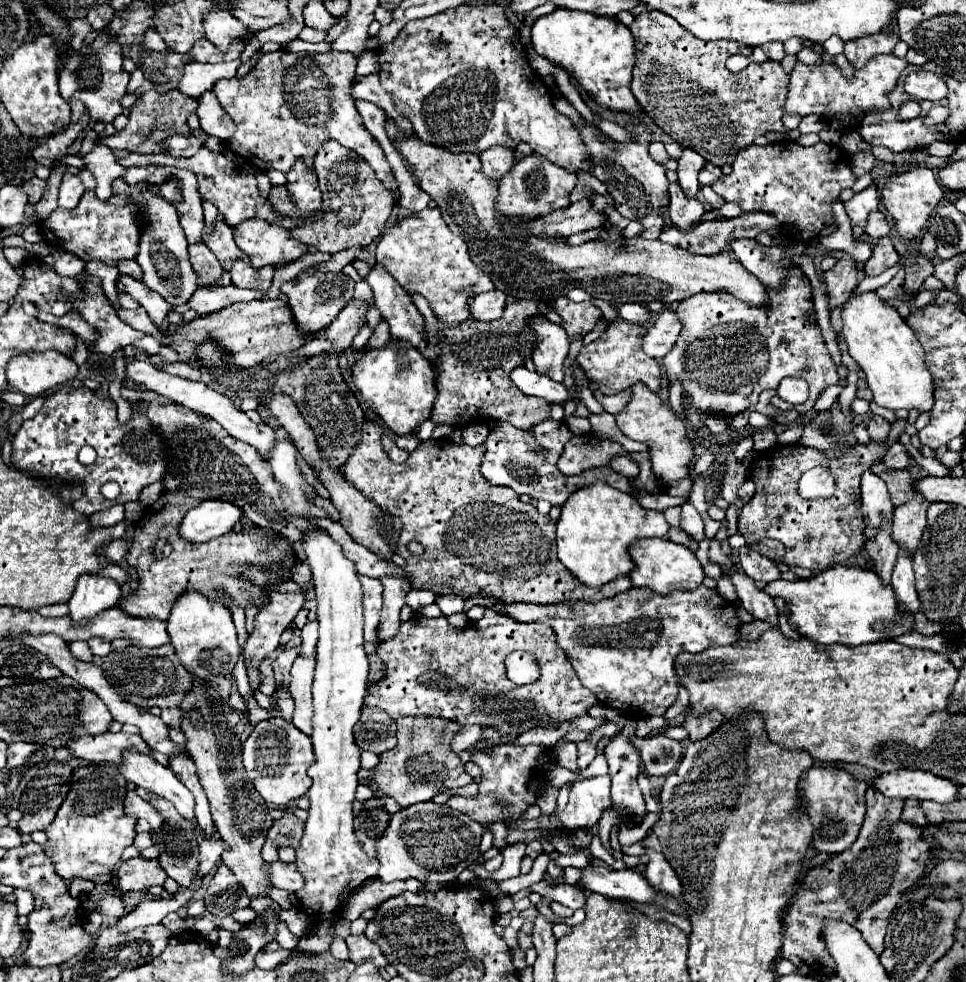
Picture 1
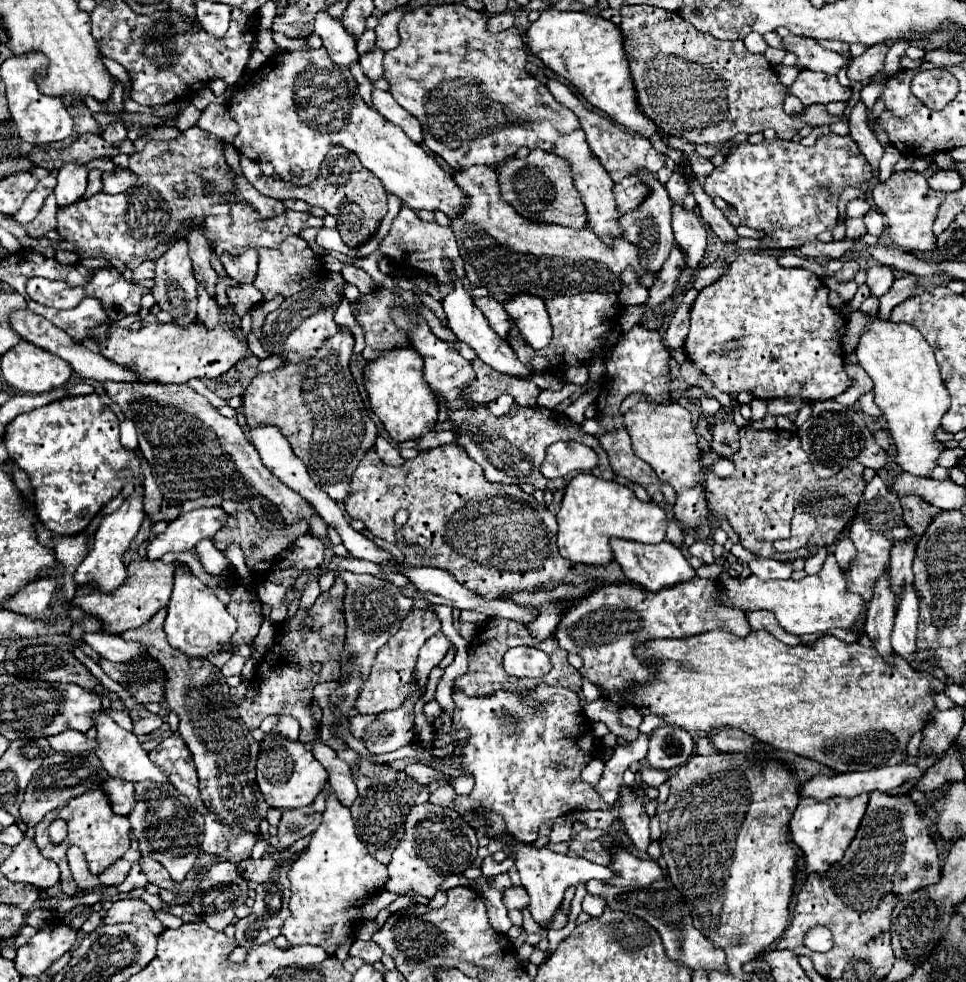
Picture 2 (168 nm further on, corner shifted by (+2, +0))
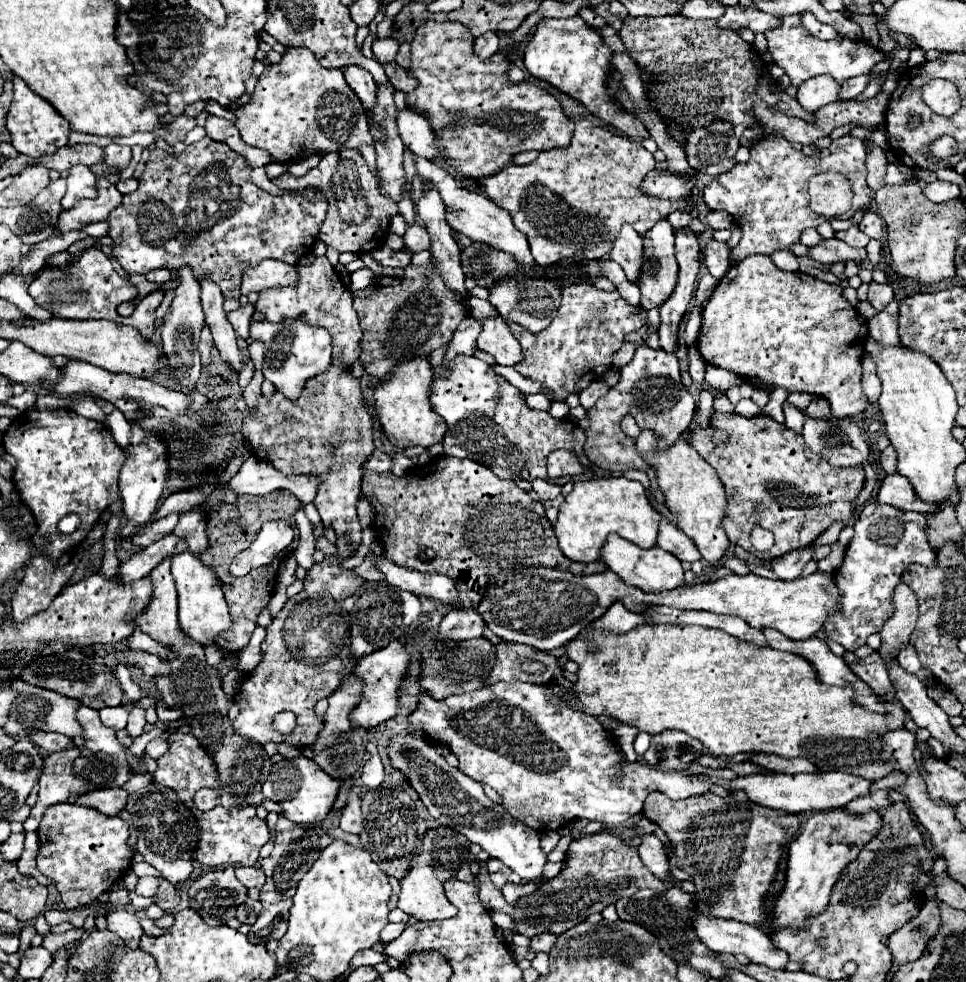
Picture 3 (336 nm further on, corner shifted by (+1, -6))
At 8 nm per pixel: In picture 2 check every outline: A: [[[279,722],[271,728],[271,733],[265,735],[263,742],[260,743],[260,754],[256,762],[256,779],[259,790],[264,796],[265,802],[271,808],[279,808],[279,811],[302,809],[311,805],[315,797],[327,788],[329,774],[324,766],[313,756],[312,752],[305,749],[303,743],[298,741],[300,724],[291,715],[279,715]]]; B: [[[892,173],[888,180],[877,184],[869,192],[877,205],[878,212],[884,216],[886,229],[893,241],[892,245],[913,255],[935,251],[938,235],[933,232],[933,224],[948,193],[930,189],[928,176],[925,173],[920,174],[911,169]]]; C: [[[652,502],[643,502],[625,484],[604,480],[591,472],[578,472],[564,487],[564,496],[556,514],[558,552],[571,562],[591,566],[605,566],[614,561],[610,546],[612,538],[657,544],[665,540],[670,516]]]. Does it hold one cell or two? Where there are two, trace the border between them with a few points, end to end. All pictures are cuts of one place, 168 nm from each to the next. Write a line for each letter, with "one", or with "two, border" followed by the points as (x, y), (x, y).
A: two, border (271, 733), (275, 732), (286, 739), (297, 741)
B: one
C: one

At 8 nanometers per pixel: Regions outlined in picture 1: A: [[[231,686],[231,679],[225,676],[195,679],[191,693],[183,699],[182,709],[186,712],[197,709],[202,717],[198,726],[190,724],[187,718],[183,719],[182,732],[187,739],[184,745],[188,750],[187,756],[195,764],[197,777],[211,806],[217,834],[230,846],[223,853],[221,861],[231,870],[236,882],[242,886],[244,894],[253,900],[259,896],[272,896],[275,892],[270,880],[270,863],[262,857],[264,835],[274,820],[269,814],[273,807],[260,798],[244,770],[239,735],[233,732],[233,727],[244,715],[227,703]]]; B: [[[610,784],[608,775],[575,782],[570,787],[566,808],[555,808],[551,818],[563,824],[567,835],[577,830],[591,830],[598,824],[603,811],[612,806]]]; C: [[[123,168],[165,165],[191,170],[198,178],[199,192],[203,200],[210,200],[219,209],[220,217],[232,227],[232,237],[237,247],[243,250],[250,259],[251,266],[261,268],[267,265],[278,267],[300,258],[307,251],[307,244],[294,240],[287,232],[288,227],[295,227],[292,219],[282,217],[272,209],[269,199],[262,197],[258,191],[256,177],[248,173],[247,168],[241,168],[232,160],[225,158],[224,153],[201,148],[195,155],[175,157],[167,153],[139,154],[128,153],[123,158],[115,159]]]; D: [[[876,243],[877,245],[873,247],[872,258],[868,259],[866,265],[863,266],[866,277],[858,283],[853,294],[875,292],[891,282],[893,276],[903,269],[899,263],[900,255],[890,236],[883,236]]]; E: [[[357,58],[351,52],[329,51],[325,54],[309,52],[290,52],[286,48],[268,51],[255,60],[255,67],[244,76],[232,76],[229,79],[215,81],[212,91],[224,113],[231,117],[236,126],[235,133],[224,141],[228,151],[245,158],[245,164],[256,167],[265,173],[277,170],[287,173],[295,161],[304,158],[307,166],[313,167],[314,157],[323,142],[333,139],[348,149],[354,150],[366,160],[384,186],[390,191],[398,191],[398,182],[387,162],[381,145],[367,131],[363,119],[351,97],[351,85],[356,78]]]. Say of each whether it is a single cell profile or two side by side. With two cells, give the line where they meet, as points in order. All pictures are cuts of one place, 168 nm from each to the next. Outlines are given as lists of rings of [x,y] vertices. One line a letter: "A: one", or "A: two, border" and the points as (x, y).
A: one
B: one
C: two, border (232, 227), (248, 217), (260, 217), (286, 229)
D: two, border (898, 262), (874, 276), (866, 276)
E: one

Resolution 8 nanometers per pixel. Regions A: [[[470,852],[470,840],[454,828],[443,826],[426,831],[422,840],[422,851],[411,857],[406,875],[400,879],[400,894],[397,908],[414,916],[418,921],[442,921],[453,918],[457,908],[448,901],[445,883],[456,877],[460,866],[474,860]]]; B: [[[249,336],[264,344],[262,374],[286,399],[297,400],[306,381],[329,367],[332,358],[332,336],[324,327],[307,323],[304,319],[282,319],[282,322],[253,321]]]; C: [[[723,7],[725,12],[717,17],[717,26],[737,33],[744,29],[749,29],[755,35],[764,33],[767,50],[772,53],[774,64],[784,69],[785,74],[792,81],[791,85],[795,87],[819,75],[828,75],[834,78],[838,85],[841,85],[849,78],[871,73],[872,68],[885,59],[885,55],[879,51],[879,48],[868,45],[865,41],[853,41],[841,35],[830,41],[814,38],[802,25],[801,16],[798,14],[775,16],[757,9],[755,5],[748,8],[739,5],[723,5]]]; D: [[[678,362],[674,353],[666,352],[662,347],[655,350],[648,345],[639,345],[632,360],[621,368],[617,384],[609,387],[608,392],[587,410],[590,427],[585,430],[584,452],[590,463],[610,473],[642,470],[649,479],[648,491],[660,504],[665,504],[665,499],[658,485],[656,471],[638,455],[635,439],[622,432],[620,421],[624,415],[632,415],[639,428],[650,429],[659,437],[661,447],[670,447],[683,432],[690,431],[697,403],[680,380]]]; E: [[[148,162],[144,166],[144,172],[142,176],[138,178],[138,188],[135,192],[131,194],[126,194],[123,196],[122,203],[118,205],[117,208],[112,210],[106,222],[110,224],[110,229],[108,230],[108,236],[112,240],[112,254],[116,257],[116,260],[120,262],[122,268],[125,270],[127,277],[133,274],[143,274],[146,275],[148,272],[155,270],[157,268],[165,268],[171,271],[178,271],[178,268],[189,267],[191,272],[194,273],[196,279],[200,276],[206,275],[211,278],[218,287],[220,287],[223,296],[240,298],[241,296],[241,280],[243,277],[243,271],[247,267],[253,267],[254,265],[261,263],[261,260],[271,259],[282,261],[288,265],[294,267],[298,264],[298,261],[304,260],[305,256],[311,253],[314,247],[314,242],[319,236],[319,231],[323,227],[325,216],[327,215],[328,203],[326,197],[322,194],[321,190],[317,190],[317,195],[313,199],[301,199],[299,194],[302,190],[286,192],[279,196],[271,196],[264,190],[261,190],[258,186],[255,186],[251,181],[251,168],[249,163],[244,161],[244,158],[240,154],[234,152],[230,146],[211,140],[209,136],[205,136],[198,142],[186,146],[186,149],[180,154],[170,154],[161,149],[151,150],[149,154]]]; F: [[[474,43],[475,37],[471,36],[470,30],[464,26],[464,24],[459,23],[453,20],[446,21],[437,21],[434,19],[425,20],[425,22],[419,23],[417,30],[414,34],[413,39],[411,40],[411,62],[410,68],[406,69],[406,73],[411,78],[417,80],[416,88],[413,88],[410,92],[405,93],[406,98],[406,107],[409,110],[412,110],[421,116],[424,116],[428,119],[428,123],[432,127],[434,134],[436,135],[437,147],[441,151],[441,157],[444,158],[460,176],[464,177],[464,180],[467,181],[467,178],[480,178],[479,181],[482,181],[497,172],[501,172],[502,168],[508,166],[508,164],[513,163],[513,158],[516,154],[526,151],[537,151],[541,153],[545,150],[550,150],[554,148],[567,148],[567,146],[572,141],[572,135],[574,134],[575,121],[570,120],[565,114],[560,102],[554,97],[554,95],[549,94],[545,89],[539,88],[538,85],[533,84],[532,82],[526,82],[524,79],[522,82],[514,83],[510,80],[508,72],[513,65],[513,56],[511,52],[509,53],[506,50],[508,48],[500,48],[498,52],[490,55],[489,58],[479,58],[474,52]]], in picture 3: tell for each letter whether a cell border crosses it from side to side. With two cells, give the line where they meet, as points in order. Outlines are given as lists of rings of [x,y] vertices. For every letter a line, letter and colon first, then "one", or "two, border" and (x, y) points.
A: one
B: one
C: two, border (782, 17), (776, 27), (763, 32)
D: one
E: one
F: one

